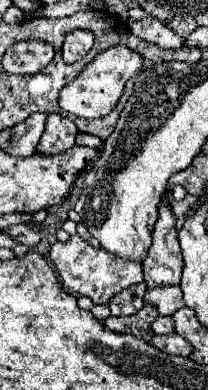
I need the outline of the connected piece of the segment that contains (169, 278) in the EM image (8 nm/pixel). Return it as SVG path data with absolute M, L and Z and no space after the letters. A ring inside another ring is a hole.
M160 204L160 218L156 222L152 248L142 262L144 280L148 288L156 286L176 286L182 278L182 252L178 244L176 216L168 204Z

